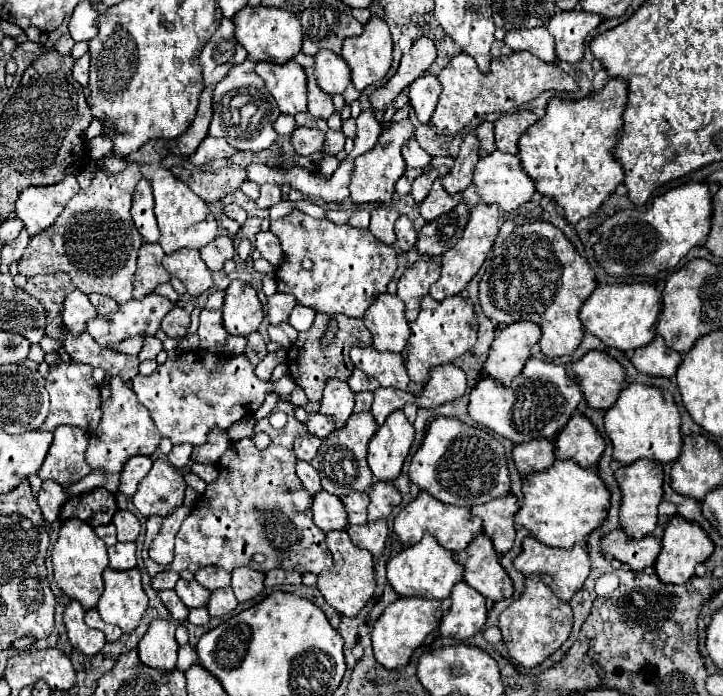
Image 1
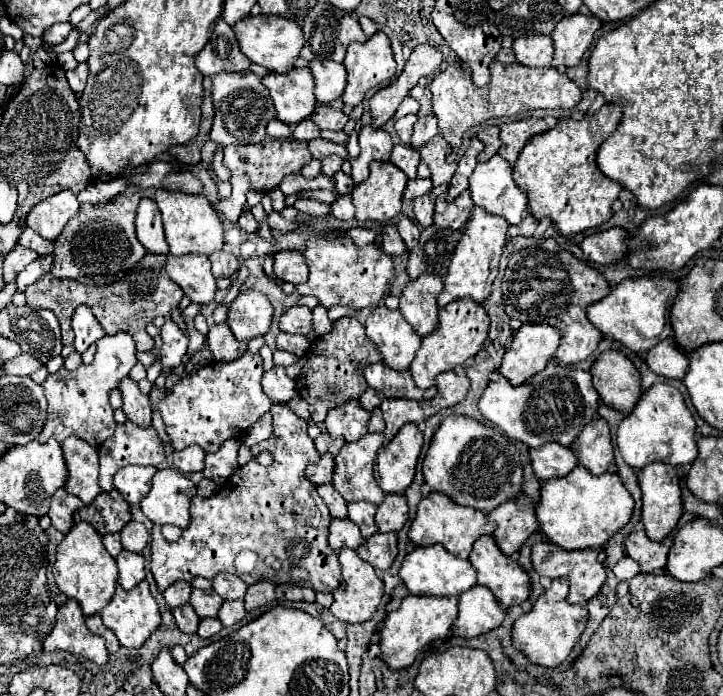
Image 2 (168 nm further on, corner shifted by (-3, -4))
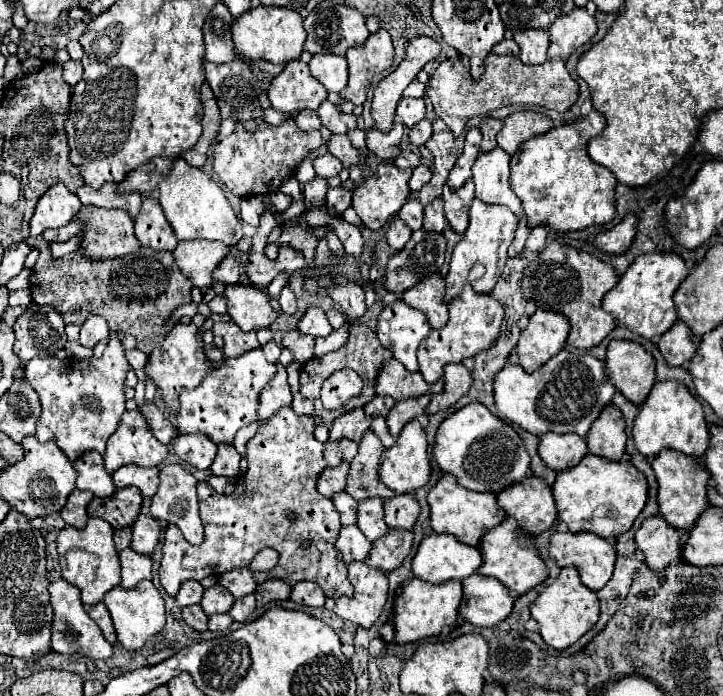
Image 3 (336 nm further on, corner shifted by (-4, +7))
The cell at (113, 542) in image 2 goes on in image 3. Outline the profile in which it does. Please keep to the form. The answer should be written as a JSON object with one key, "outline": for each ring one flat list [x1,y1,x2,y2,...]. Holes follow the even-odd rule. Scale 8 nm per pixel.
{"outline":[[120,528,114,532,114,542,116,542,116,550,124,550,130,546,130,538,132,538,132,530,130,528]]}

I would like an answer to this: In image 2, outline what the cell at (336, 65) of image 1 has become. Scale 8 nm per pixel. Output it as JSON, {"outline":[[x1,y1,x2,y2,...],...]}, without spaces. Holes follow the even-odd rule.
{"outline":[[315,59,309,63,309,69,315,79,315,97,319,103,331,103,341,97,347,83,347,73,341,63]]}

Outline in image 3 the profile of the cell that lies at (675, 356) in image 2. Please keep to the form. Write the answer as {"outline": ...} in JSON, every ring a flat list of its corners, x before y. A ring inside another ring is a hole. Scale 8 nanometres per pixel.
{"outline":[[678,320,658,342,658,348,670,366,682,366,696,354,696,344,692,342,692,330]]}

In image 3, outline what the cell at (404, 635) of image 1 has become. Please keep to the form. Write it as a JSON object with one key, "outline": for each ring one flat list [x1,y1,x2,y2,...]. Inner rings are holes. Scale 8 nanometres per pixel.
{"outline":[[412,578,396,600,396,642,412,644,428,636,440,634,444,626,452,626,458,618,458,608,462,602,462,582,450,580,446,584,426,584,424,580]]}

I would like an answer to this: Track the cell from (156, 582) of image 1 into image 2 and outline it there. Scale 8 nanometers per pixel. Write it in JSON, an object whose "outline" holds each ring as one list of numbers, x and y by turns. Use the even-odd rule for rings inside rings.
{"outline":[[173,583,173,587,165,589,163,597,167,605,173,609,179,605,185,605,189,601,189,593,191,593,191,583]]}

